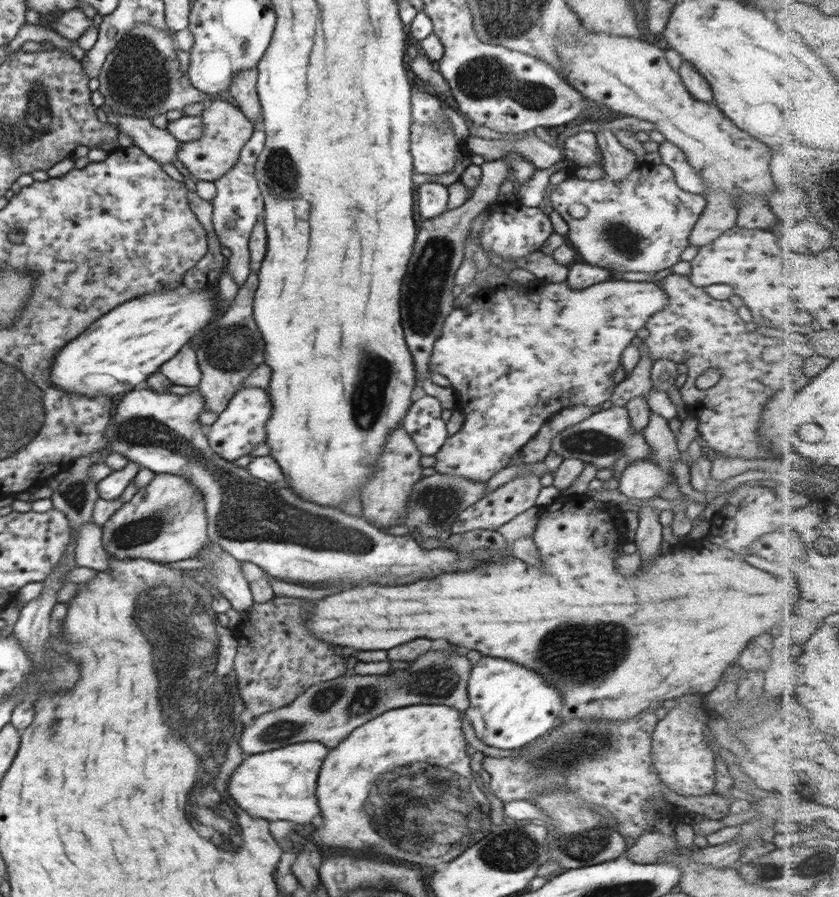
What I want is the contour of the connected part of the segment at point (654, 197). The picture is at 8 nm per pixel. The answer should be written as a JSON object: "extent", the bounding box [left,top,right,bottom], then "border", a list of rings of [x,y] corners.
{"extent":[550,163,706,275],"border":[[[640,163],[620,182],[607,179],[582,180],[571,173],[554,187],[550,204],[567,222],[566,241],[592,266],[609,269],[616,275],[622,272],[660,272],[680,261],[680,254],[689,245],[689,234],[706,206],[706,199],[699,194],[682,190],[676,182],[673,170],[665,164]]]}

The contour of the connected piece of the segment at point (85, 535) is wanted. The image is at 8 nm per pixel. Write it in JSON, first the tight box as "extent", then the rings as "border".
{"extent":[76,522,110,571],"border":[[[92,522],[77,528],[76,566],[109,571],[110,556],[104,549],[103,527]]]}

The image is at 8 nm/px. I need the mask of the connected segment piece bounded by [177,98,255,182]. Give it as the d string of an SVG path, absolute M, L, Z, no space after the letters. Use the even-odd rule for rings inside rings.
M216 98L210 102L199 116L202 119L204 134L198 140L182 143L177 150L177 159L182 162L197 180L214 182L224 176L238 160L242 147L250 140L253 122L240 110L232 100Z

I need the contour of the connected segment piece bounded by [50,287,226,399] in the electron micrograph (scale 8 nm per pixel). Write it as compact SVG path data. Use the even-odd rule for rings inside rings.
M206 287L196 290L186 288L174 290L158 290L138 298L123 302L94 321L82 334L68 341L54 357L50 371L50 380L54 386L72 394L83 394L84 397L110 396L118 399L135 388L143 386L147 378L169 361L193 336L215 321L226 309L220 305L219 299L214 301L210 289Z

